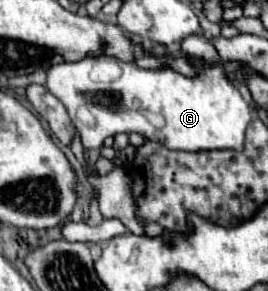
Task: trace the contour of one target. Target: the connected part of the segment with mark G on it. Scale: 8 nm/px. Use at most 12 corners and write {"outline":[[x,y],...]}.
{"outline":[[115,57],[47,71],[85,149],[137,133],[243,149],[251,109],[219,67]]}

